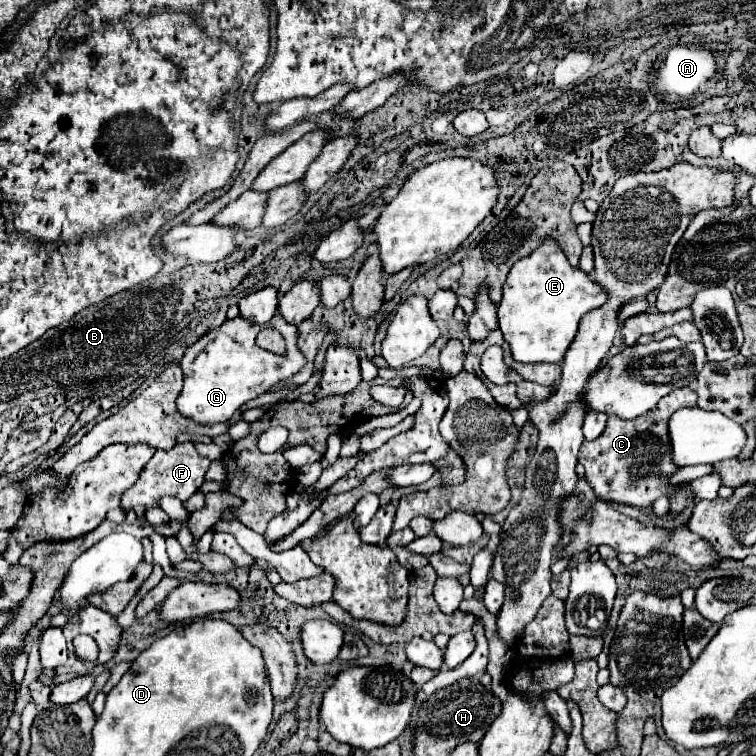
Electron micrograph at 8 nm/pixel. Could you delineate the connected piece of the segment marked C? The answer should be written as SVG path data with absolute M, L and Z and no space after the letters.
M676 388L670 396L664 396L656 408L646 412L646 416L638 416L634 420L610 416L604 432L594 442L584 442L580 448L580 462L586 468L584 476L594 494L602 500L634 506L640 510L650 508L656 498L668 494L670 514L682 514L694 502L694 494L688 486L670 484L676 464L672 460L668 422L678 408L694 408L696 398L698 396L692 388Z

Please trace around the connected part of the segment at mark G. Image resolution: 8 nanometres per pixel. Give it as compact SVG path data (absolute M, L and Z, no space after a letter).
M274 316L268 322L268 328L278 330L286 340L286 354L282 356L268 350L260 350L256 346L254 340L262 328L266 326L252 326L246 324L246 320L234 318L222 324L220 328L216 328L212 340L204 342L206 346L204 348L200 346L200 352L196 356L192 356L194 350L188 348L188 352L180 360L184 372L184 388L178 396L178 410L186 418L198 424L228 422L242 404L258 398L260 394L268 392L272 386L288 380L306 364L304 356L296 346L296 326L286 324L282 316Z

